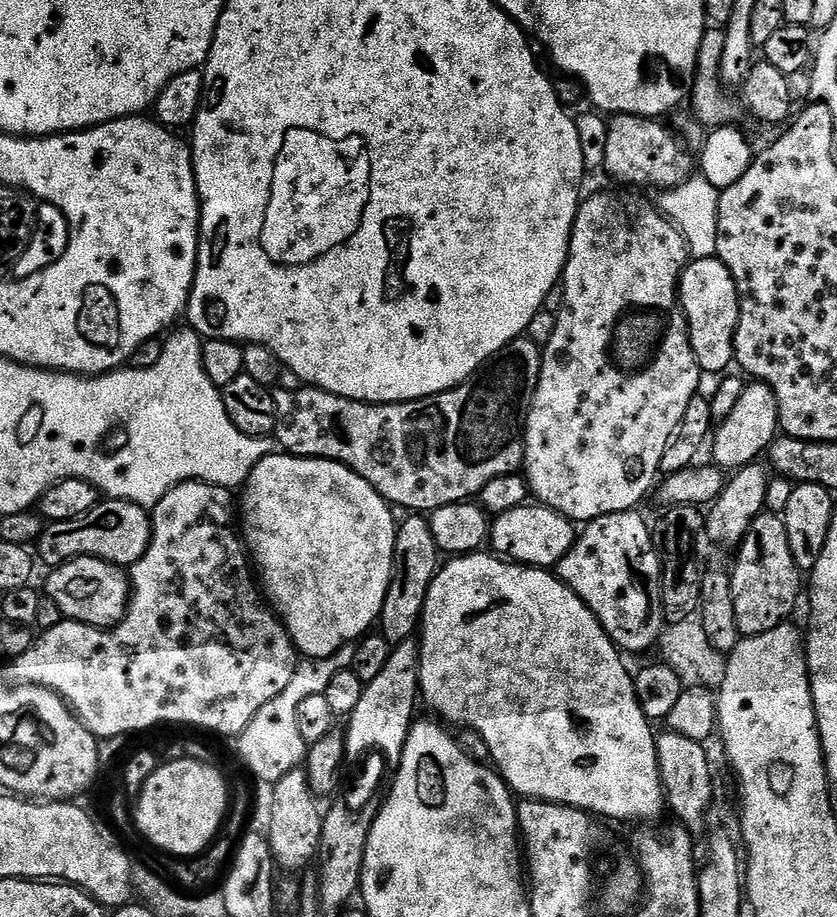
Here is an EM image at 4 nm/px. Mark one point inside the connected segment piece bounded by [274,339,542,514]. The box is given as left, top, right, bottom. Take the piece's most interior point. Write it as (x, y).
(423, 454)

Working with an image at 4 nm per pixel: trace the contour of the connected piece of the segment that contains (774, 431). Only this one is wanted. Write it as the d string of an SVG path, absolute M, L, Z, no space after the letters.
M749 383L742 390L736 405L721 420L724 421L721 422L720 429L718 429L718 424L710 436L710 448L712 444L711 463L721 470L745 468L747 464L763 457L778 435L780 419L776 409L776 395L768 389L766 384Z

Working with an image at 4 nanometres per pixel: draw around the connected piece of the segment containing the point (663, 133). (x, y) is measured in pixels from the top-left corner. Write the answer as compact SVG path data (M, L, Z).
M619 114L613 115L611 119L607 121L607 134L606 134L606 150L604 151L604 162L602 165L603 171L608 171L610 175L613 176L616 180L621 180L621 185L631 186L636 190L644 190L640 188L656 188L655 190L667 190L670 188L676 187L677 184L684 183L685 180L688 179L690 173L693 171L694 164L688 161L688 156L684 153L684 148L679 144L678 141L675 140L674 137L671 136L670 133L667 132L666 129L663 128L661 121L656 118L649 118L646 116L621 116Z

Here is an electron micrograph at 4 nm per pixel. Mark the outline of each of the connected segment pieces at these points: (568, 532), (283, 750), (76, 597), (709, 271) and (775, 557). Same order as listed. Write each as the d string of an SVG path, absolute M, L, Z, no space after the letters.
M528 502L523 508L503 512L491 521L490 548L495 555L517 564L551 569L572 548L577 535L577 525L567 520L561 512L555 512L553 508L543 507L536 502Z
M345 646L324 660L305 659L299 661L295 672L282 694L278 694L266 706L262 706L235 741L240 751L240 760L257 776L259 783L276 784L288 771L295 769L305 759L306 745L302 734L298 734L296 714L298 702L310 694L326 690L334 674L351 669L352 648Z
M77 556L75 560L53 567L48 576L48 596L65 620L77 620L92 628L111 628L126 611L126 572L119 564L93 556Z
M716 256L693 259L681 272L677 295L688 324L691 348L701 371L706 374L725 373L734 360L733 338L740 313L736 283L729 268Z
M765 510L755 516L748 533L739 541L736 565L730 571L732 606L736 628L741 637L757 636L785 623L796 604L796 591L801 591L801 573L790 554L783 519L775 511Z

